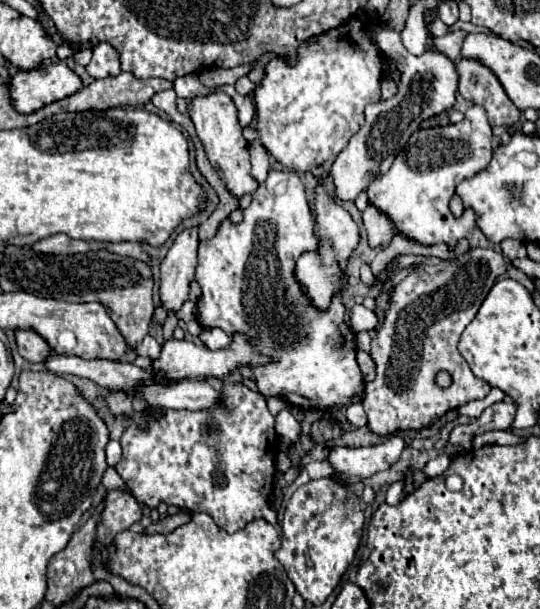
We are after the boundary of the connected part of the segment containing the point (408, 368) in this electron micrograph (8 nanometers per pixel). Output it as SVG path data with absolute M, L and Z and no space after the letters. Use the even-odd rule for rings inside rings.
M470 248L454 260L416 266L392 288L384 322L372 338L370 358L376 362L376 378L366 384L362 398L372 432L386 436L396 430L420 430L448 410L480 400L490 392L490 386L472 374L456 344L464 328L478 314L498 276L506 274L510 268L514 268L514 264L504 258L502 252L492 248ZM438 370L448 370L452 374L452 386L446 390L436 384Z

